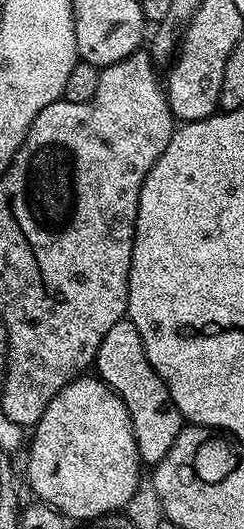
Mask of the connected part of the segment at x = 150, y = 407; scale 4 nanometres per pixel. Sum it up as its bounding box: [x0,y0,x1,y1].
[95,317,183,464]

